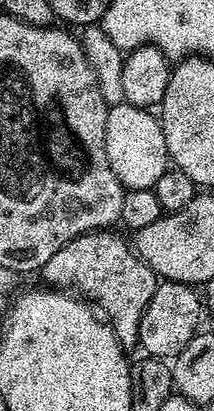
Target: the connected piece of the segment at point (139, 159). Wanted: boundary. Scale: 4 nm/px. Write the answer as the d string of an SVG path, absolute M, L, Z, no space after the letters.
M126 102L110 105L107 109L105 154L109 154L109 166L113 166L113 174L117 174L127 190L154 189L157 178L169 170L165 134L158 115Z

